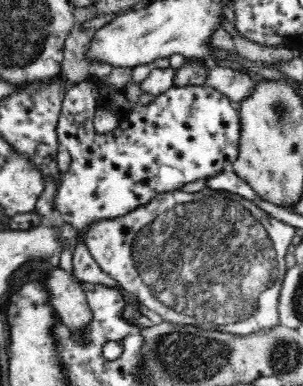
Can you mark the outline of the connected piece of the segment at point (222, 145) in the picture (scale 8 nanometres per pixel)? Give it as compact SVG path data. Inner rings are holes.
M88 80L75 83L62 100L56 126L57 141L69 151L71 163L61 176L54 196L53 212L59 220L70 224L78 234L83 234L87 226L93 226L101 220L115 220L137 210L158 193L179 190L198 178L213 178L223 170L230 169L237 158L241 128L238 104L213 87L173 86L155 96L149 104L133 110L126 120L122 120L115 130L107 134L97 134L91 121L95 102L96 93Z

